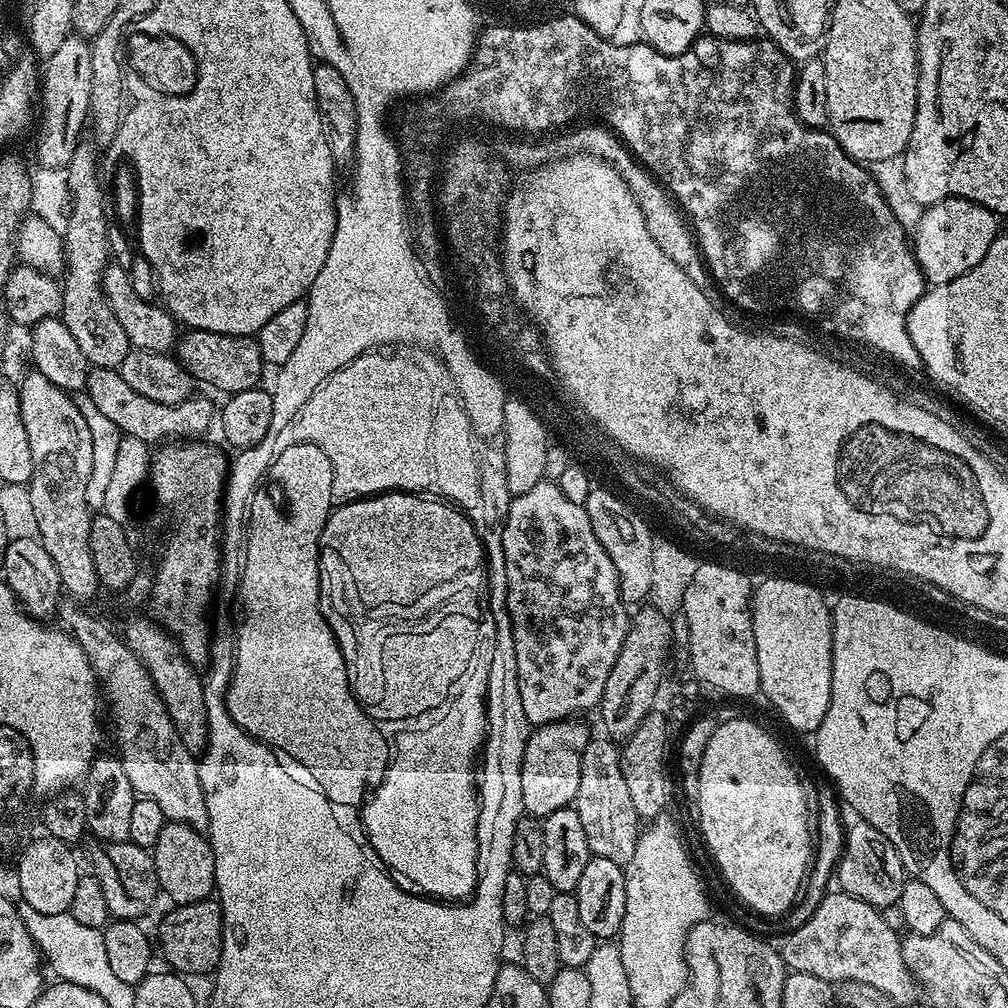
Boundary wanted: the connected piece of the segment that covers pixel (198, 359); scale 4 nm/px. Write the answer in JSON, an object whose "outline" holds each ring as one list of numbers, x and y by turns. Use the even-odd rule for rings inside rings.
{"outline":[[197,328,185,331,177,339,174,359,192,375,193,380,201,385,209,384,210,387,224,392,223,394,257,387,261,383,260,375,266,371,262,350,255,338,218,334]]}

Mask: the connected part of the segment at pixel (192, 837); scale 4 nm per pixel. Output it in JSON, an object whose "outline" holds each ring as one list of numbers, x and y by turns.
{"outline":[[182,821,165,822,162,834,158,834,158,842,154,842,150,851,154,858,160,891,173,900,173,905,193,904,213,895,216,887,214,850,203,831,191,828]]}

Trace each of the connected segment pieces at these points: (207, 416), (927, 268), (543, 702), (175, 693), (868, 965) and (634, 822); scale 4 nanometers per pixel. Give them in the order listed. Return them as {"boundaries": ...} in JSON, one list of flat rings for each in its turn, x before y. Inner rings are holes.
{"boundaries":[[[92,368,88,373,86,395,105,418,110,418,114,426,125,436,133,436,149,446,161,442,180,442,185,438,200,438,204,431,214,424,214,408,206,397,194,394,177,404,150,402,142,394,137,394,125,380,120,371,114,368]],[[953,198,925,207,921,221,918,222,910,240,916,261,924,272,925,281,929,285,950,282,966,274,966,270,978,266,986,250,990,250,990,242,996,240,996,223,996,213,975,204,973,200]],[[542,479,538,482,538,486,526,490,526,494,518,494,513,496,508,504,508,513,502,517,502,527,500,528,502,534,502,550,504,551,504,565,506,566,506,578,504,584,508,587,508,613,512,619,512,637,514,638,514,658,518,658,518,694,522,694,522,710,526,710,526,718,529,725,539,726,541,724,553,724,559,720,567,720,569,718,579,717,580,712,588,712,599,705,602,698,602,690,606,690,606,678,610,678,610,670,614,670,614,662,618,658,618,650,622,650,622,642,626,642,626,634,628,633,628,626,630,623,630,612,627,612,626,602,620,597,620,583,618,582,618,574,614,562,610,558,610,554,606,554,606,550,602,550,602,542,598,542,597,536,594,535,594,526,590,526,590,518,586,514,583,504,578,502,570,502,570,498,566,498,566,494,562,494,559,483,551,480]],[[155,619,132,620,122,629,122,639,128,648,137,655,150,678,157,688,157,694,165,703,166,711,178,737,186,748,195,754,203,752,208,741,208,727,206,726,206,706,204,705,204,682,199,672,188,663,184,653,180,651,180,645,173,637,169,636]],[[839,890,829,891,827,896,822,898,821,905,814,911,810,920,800,929,789,931,785,935,784,945,779,945,778,951,784,958,785,969,814,974,814,978,822,978,829,982,845,980,862,982,881,992,887,1000,892,1000,897,1006,914,1003,916,992,918,996,918,985,912,979,910,970,902,958,901,933,896,933,884,921,884,916,885,913,881,909,870,906,850,894]],[[607,738,589,739,582,754,582,774,578,778,578,794,574,807,578,818,582,818,582,830,586,830,586,842,593,856,610,858,610,862,627,866,634,858,642,821,630,802,630,790,626,778,622,778,620,748]]]}

